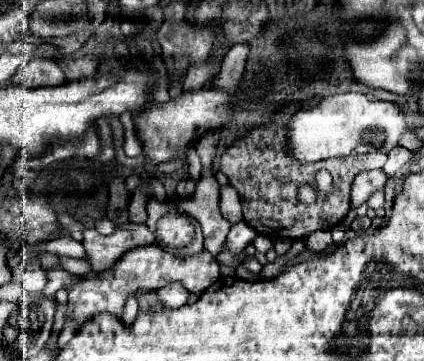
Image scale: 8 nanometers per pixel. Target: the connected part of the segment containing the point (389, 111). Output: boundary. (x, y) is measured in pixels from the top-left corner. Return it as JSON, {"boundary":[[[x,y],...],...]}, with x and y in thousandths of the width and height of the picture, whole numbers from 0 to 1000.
{"boundary":[[[854,258],[755,269],[755,280],[741,296],[708,302],[689,319],[679,341],[679,363],[684,357],[712,357],[712,368],[698,368],[693,385],[679,385],[675,368],[679,429],[717,452],[741,452],[778,435],[882,424],[882,418],[915,424],[939,402],[939,385],[962,363],[958,324],[939,291],[906,280],[873,280]]]}

